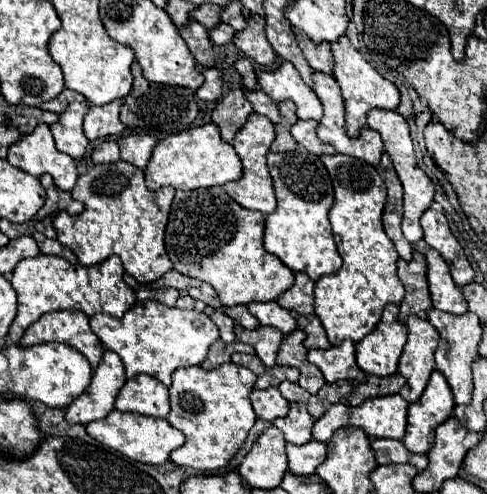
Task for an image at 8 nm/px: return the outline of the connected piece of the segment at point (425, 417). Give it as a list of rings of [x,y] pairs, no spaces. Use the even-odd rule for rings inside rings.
[[[433,371],[423,397],[409,405],[405,447],[411,453],[427,453],[435,441],[435,429],[453,415],[453,395],[439,371]]]

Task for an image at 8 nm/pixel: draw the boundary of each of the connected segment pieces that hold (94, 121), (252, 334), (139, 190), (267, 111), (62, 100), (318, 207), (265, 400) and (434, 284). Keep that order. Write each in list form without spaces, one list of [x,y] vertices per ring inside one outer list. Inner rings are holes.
[[[115,99],[107,105],[89,105],[89,113],[83,121],[83,131],[87,139],[103,139],[111,135],[121,135],[125,125],[119,121],[119,107],[123,99]]]
[[[235,327],[235,335],[239,341],[245,341],[249,345],[255,347],[259,359],[273,367],[275,365],[275,359],[277,359],[277,349],[281,345],[281,339],[283,339],[283,333],[277,331],[277,329],[269,329],[269,327],[257,327],[253,331],[247,331],[243,327]]]
[[[123,159],[109,165],[93,165],[77,179],[71,191],[71,197],[81,201],[85,211],[77,217],[61,211],[55,217],[53,227],[61,245],[69,247],[81,265],[91,267],[103,263],[109,255],[119,255],[129,275],[139,283],[151,283],[171,269],[163,235],[173,195],[173,187],[161,187],[157,191],[147,189],[143,171]]]
[[[249,91],[247,99],[253,105],[253,111],[259,113],[259,115],[265,115],[267,119],[271,119],[271,123],[277,123],[281,119],[277,103],[273,99],[269,99],[263,91]]]
[[[63,89],[61,95],[57,95],[55,99],[47,101],[47,103],[43,103],[41,109],[43,111],[53,111],[53,113],[63,113],[71,101],[85,101],[85,97],[81,93],[75,93],[73,89]]]
[[[297,147],[289,153],[269,153],[267,167],[273,177],[277,209],[267,215],[265,249],[279,257],[291,271],[303,271],[313,281],[321,275],[335,273],[341,267],[341,257],[327,217],[333,205],[333,185],[325,165],[317,155]]]
[[[269,387],[269,389],[263,389],[263,391],[253,389],[249,399],[251,399],[255,415],[259,419],[265,419],[265,421],[285,417],[287,411],[289,411],[289,401],[281,397],[277,387]]]
[[[429,249],[425,253],[425,259],[427,259],[427,283],[429,283],[433,307],[455,315],[465,313],[467,301],[461,293],[461,287],[453,283],[445,259],[435,249]]]

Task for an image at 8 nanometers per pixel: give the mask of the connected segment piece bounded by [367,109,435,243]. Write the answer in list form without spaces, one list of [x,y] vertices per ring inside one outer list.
[[[371,109],[367,113],[367,125],[381,135],[383,145],[385,145],[385,153],[391,157],[393,167],[395,167],[401,183],[403,183],[405,197],[403,197],[401,231],[403,231],[403,235],[405,235],[405,239],[409,243],[415,243],[415,241],[423,239],[423,229],[419,225],[419,217],[421,217],[423,211],[429,209],[429,205],[433,201],[433,195],[435,195],[435,187],[433,187],[431,179],[417,167],[413,143],[411,143],[411,137],[409,137],[409,125],[407,125],[407,121],[405,121],[405,117],[401,113],[397,113],[397,111],[385,111],[385,109]]]

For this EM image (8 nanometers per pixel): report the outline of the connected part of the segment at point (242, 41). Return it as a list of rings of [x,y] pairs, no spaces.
[[[261,15],[247,17],[247,27],[235,33],[233,43],[237,49],[241,49],[249,59],[257,61],[259,65],[271,65],[277,57],[265,37],[265,19]]]

